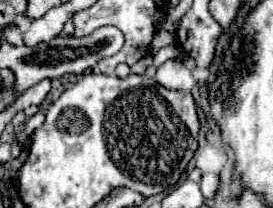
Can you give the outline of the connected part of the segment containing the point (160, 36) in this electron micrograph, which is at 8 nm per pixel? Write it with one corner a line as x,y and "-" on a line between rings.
159,28
153,37
153,40
150,45
150,50
155,54
159,48
163,48
163,46
169,46
169,44
173,44
175,42
175,36
171,34
171,32
167,32
167,30
163,30
163,28

